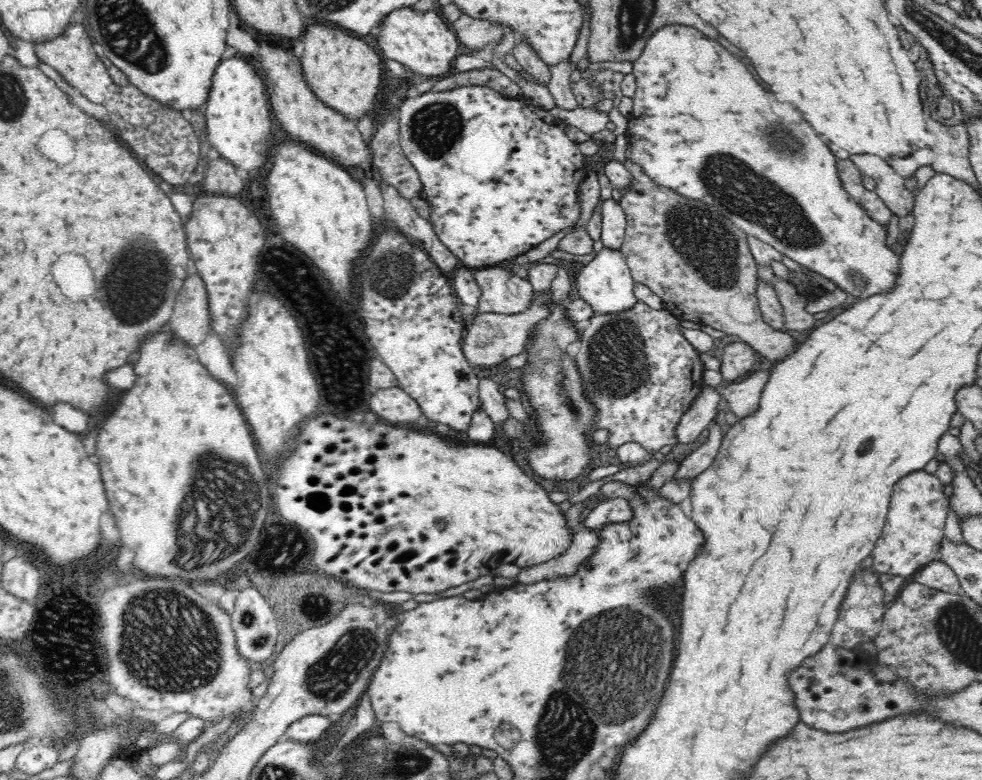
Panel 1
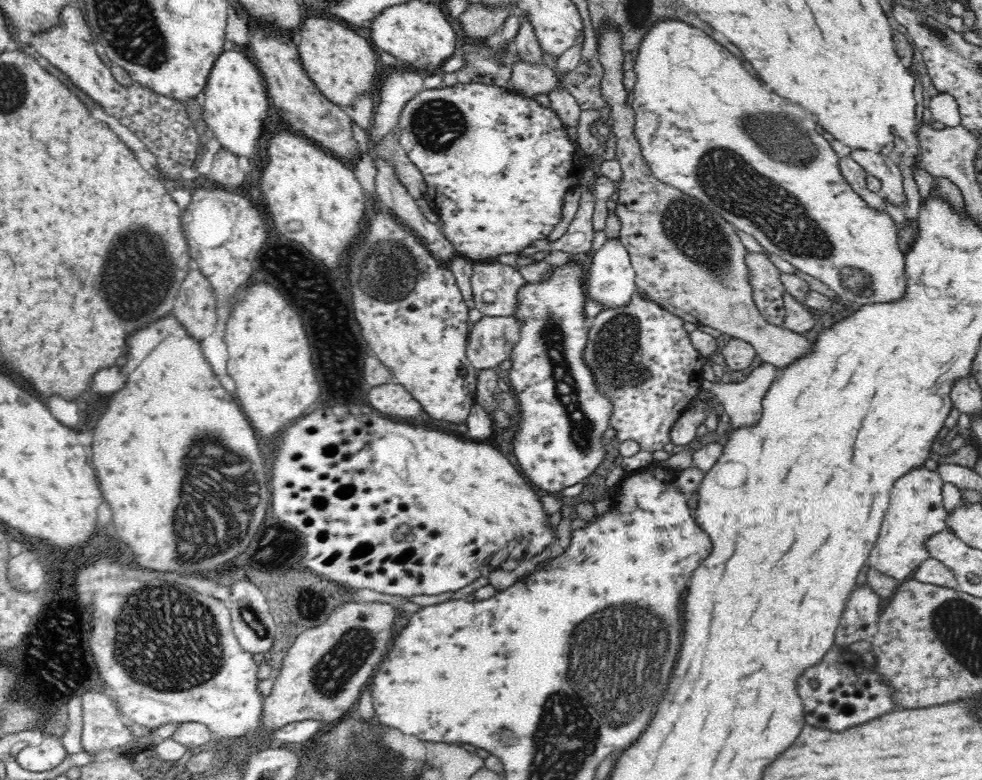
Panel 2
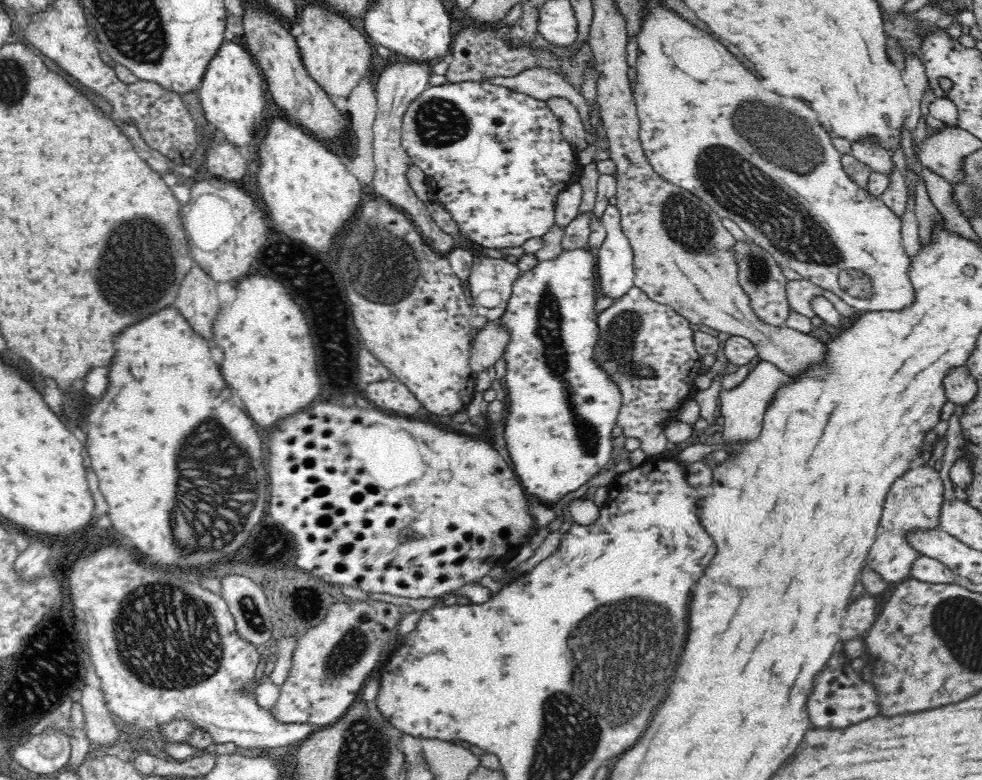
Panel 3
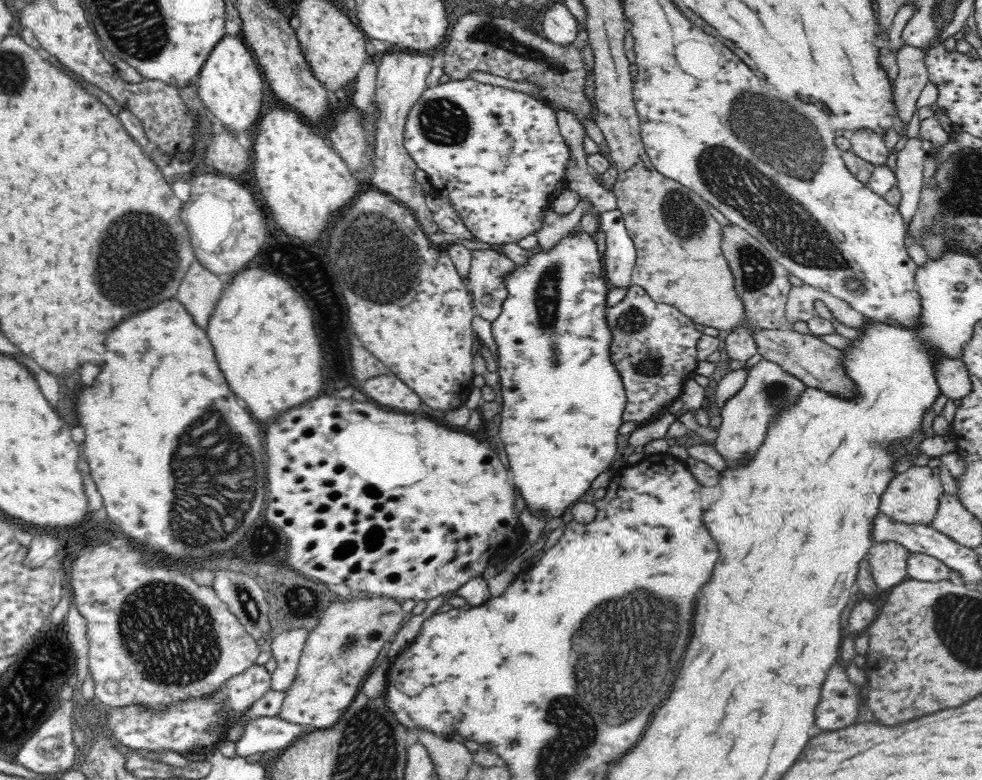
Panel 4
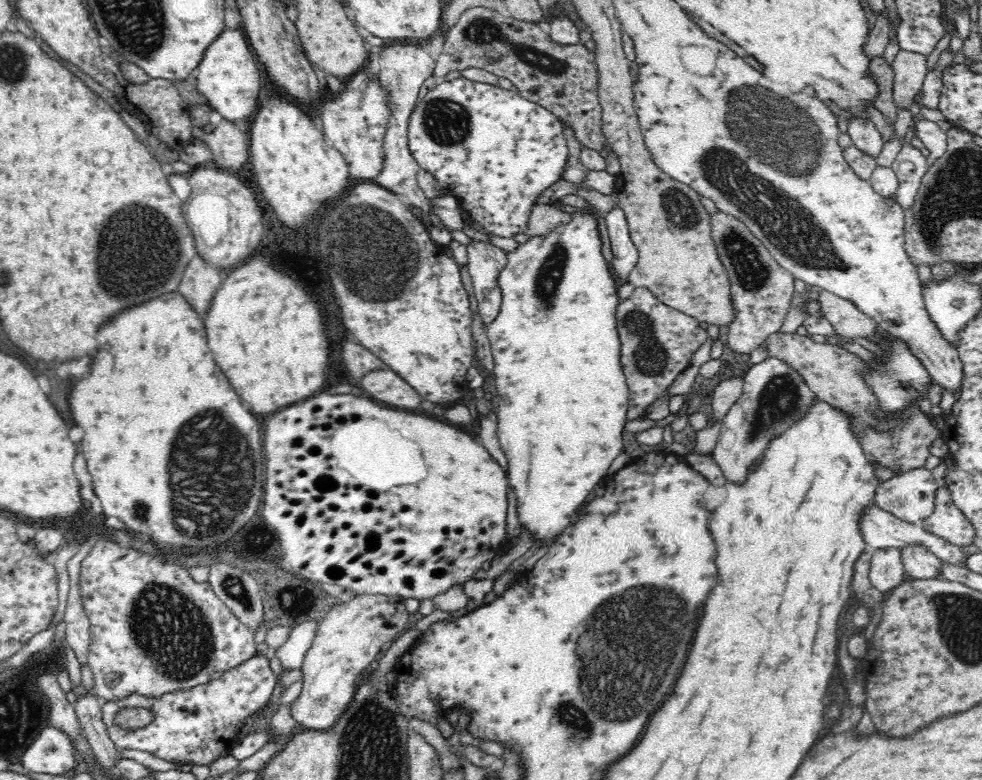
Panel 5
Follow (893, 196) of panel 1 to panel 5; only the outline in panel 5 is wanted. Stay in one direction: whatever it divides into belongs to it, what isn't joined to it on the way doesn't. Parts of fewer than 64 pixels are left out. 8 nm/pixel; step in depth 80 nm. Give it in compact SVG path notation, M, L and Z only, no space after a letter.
M852 119L847 134L851 138L852 146L858 148L862 153L874 157L874 159L879 158L885 142L872 121Z

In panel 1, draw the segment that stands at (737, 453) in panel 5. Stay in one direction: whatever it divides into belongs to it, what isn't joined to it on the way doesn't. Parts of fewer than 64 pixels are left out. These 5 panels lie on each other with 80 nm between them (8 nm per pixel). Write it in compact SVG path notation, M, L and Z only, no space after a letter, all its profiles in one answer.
M757 371L745 380L740 380L739 383L724 383L724 386L716 387L715 391L719 392L720 396L724 396L724 400L728 400L728 408L742 418L756 410L768 376L769 371Z

